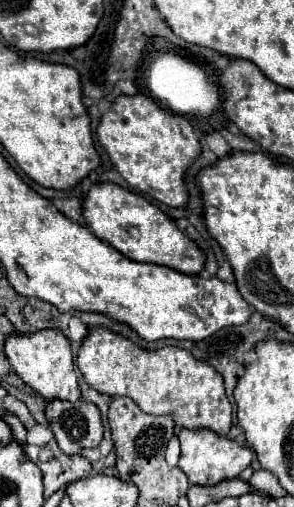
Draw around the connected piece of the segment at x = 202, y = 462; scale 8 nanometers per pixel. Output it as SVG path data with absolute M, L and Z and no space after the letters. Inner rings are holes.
M180 428L178 430L178 440L180 440L180 460L178 460L178 468L188 476L190 484L202 484L202 486L214 486L222 480L228 478L236 478L244 468L250 466L252 460L252 450L248 450L246 446L238 446L234 440L228 440L226 436L214 434L212 430L186 430Z

